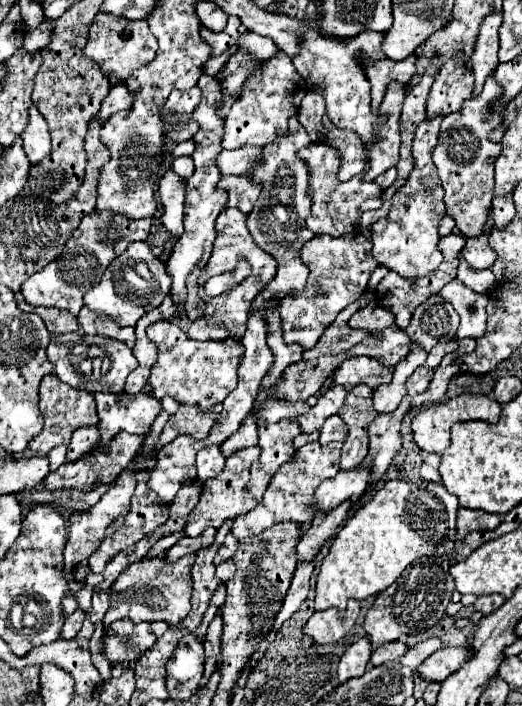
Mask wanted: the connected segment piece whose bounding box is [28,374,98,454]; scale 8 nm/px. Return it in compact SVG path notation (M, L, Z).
M48 374L46 378L42 378L42 382L40 382L40 402L38 402L38 408L40 408L42 418L44 418L44 428L42 428L42 432L30 442L28 450L32 450L32 452L48 454L54 446L68 444L76 428L94 426L94 424L98 422L94 396L92 396L90 392L72 390L70 386L66 386L64 382L60 382L60 380L56 378L56 374Z

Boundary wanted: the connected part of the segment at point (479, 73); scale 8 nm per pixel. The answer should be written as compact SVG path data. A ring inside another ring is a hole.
M490 14L484 18L480 26L480 36L476 40L476 48L472 54L472 70L474 70L474 96L482 92L486 78L500 64L498 60L498 28L502 24L502 14Z

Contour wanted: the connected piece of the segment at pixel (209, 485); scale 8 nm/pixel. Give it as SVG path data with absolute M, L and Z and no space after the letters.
M258 446L242 448L242 450L234 452L232 456L228 456L226 466L222 468L222 472L216 478L210 478L210 482L204 482L202 492L200 492L200 502L192 510L192 514L188 516L186 536L200 536L206 528L216 528L218 530L224 524L224 520L236 518L240 514L246 514L246 512L250 512L256 506L256 498L252 494L248 494L246 484L250 480L252 460L256 460L258 456L260 456Z

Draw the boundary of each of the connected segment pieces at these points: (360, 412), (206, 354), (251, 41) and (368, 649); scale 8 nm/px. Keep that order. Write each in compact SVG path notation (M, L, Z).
M356 386L346 396L346 404L338 414L348 426L348 440L342 444L340 470L352 470L368 454L368 426L378 414L372 406L372 388Z
M160 320L152 326L148 326L148 332L160 332L156 338L162 340L158 344L158 360L152 366L152 372L148 379L148 384L154 388L156 398L172 396L180 404L190 404L190 406L200 406L200 408L210 408L214 404L220 404L236 386L238 382L238 364L242 360L242 344L236 340L224 340L224 342L198 342L186 338L186 332L174 322Z
M246 32L238 38L238 52L230 56L224 68L222 90L226 94L240 94L246 78L254 74L254 70L278 52L278 46L270 42L266 36L258 36L254 32Z
M360 638L358 642L354 642L340 658L338 680L346 682L350 678L360 678L366 672L370 654L372 654L372 646L368 638Z

